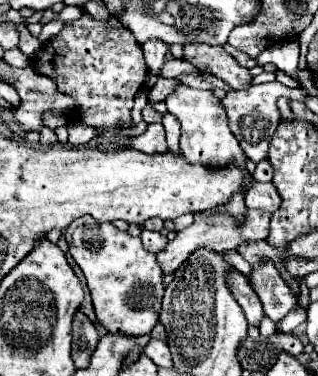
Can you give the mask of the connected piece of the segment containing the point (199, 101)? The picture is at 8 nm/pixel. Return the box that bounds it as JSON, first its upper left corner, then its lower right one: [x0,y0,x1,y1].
[166,84,252,224]

